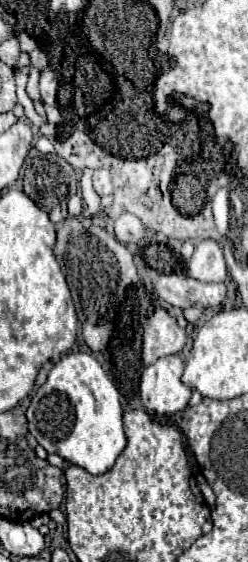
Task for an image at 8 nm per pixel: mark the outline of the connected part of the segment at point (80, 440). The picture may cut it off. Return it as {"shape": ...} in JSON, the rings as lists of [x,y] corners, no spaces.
{"shape":[[[67,352],[51,368],[47,382],[35,392],[27,408],[29,432],[47,450],[91,474],[107,472],[123,452],[127,440],[121,422],[119,390],[95,360],[85,352]]]}

